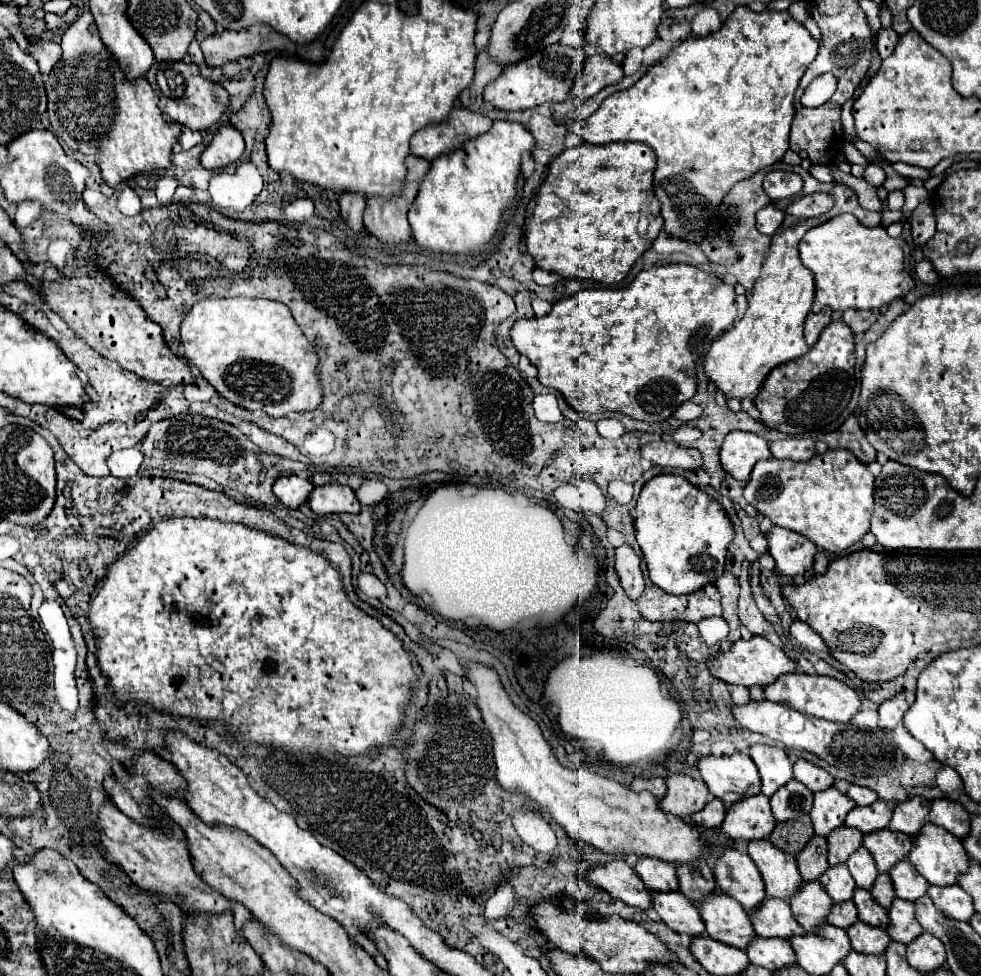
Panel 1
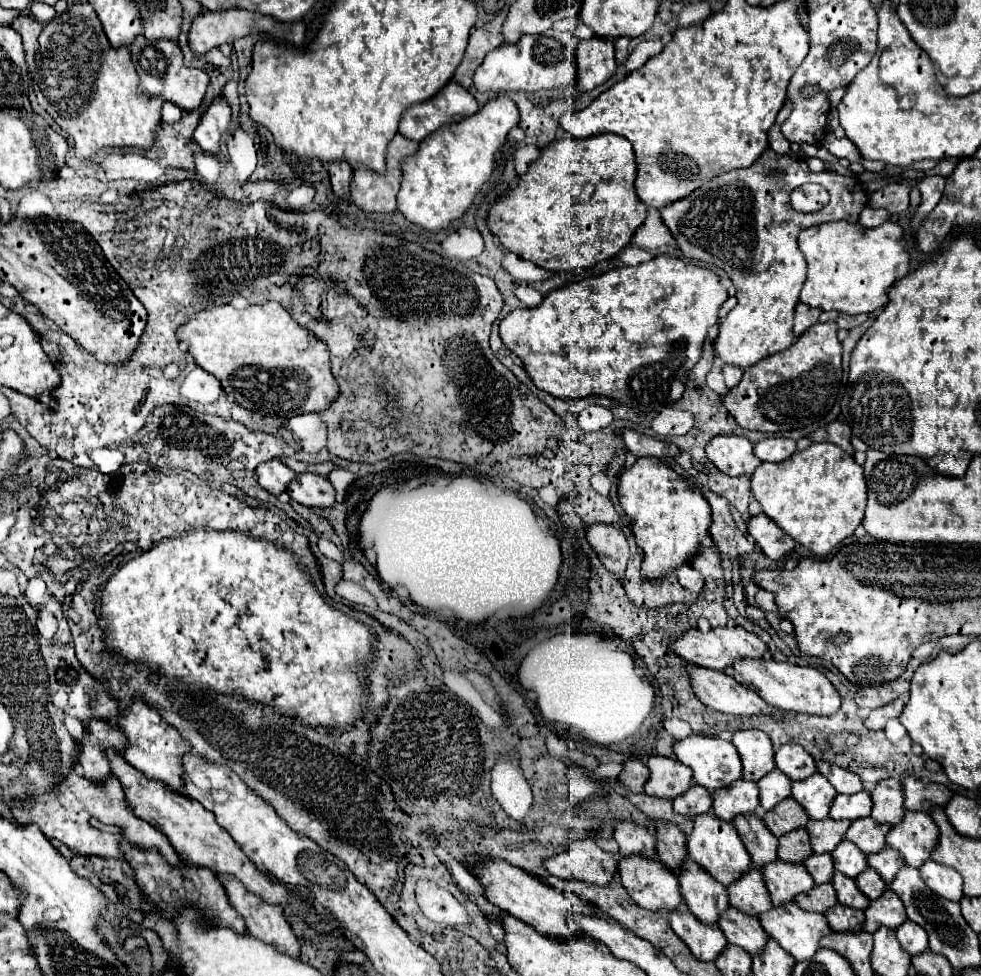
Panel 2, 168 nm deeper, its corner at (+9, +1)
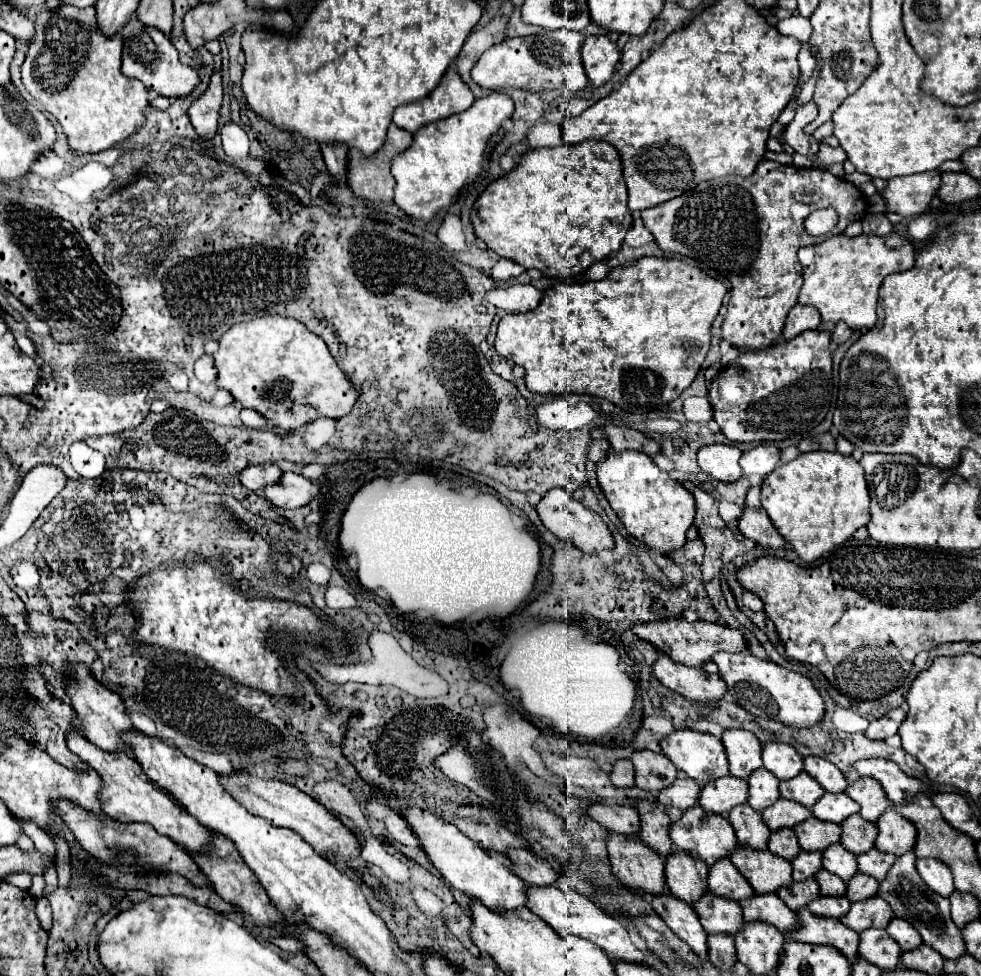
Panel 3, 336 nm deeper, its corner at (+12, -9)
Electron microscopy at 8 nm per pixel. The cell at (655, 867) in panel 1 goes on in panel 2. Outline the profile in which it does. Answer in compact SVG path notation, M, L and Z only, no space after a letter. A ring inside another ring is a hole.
M615 820L615 840L619 844L621 856L655 854L655 836L645 826L635 824L633 820Z

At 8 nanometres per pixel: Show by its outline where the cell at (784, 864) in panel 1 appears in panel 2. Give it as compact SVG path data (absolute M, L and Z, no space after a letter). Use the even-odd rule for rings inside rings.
M739 814L733 824L751 854L755 870L761 870L761 866L777 858L777 838L767 830L767 826L763 826L763 820L757 814L751 814L751 818L743 818L743 814Z

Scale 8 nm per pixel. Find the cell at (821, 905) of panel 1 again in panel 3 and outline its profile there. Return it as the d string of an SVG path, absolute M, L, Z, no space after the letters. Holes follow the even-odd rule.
M740 848L730 856L732 864L740 870L740 874L750 882L756 894L778 892L782 886L790 886L792 866L772 852L752 852L750 848Z

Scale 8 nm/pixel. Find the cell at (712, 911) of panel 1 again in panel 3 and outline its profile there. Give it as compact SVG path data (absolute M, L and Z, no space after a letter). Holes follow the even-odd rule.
M674 850L666 860L666 884L672 896L686 904L696 904L708 892L708 866L688 856L686 852Z

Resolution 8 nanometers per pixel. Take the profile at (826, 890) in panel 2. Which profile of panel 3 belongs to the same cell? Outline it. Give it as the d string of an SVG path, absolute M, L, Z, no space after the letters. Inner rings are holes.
M814 878L806 882L794 882L792 888L780 888L778 896L788 908L792 908L792 912L800 912L820 896L820 886Z

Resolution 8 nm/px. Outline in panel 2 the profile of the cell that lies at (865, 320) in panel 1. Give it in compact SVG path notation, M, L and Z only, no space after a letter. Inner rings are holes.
M839 314L839 318L837 318L837 326L839 326L839 328L845 328L845 330L851 330L851 328L855 328L855 326L863 324L863 322L865 322L867 318L869 318L867 314L861 314L861 316L849 316L849 314Z

